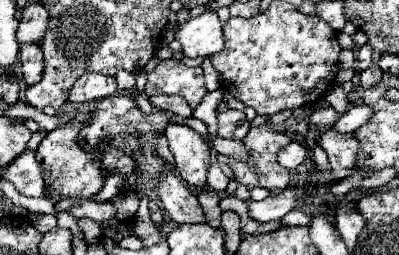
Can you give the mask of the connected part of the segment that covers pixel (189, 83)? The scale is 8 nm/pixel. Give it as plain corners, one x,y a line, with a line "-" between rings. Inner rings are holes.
176,58
162,60
156,66
156,70
152,74
148,74
144,92
148,96
178,94
178,96
186,98
190,108
196,108
200,104
200,98
206,94
202,68
200,66
190,68
-
168,70
170,70
170,74
168,74

